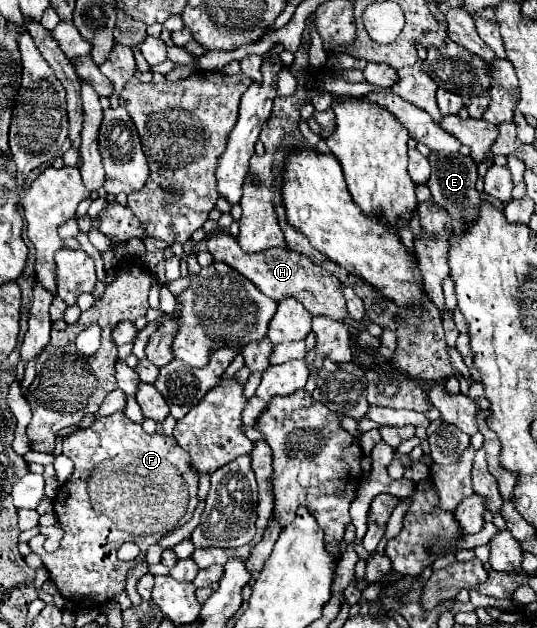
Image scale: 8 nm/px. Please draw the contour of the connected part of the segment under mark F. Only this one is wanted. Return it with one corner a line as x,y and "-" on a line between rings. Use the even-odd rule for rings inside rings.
124,412
98,418
90,428
70,434
62,442
62,454
74,462
72,476
60,486
54,498
54,512
64,536
54,552
46,552
44,534
34,536
30,540
30,548
42,558
50,580
58,586
66,600
88,598
96,604
106,604
124,590
128,570
146,560
148,546
158,544
168,532
182,528
192,518
198,504
198,472
194,472
190,466
190,454
178,446
174,436
164,436
158,432
150,436
-
124,542
138,544
140,556
134,562
120,562
116,558
116,552

